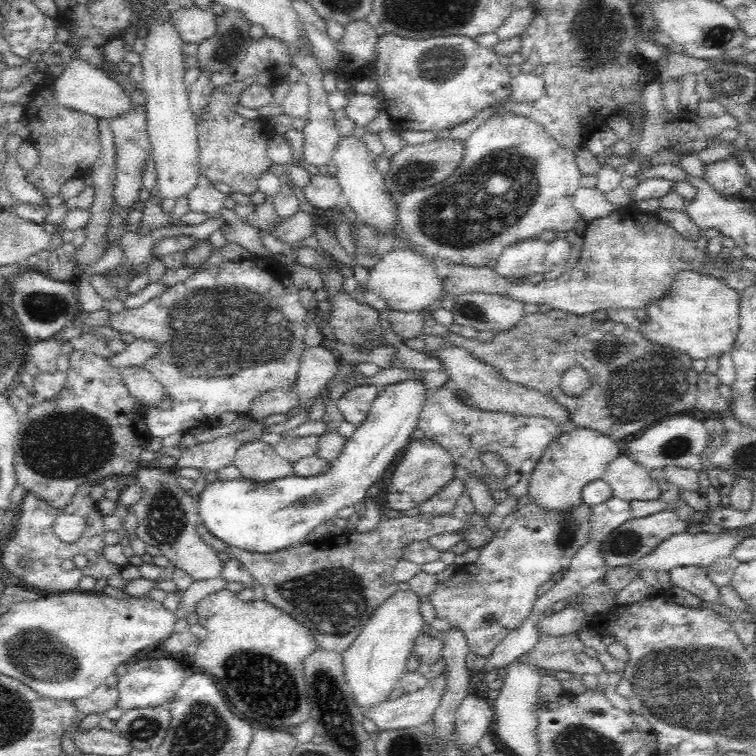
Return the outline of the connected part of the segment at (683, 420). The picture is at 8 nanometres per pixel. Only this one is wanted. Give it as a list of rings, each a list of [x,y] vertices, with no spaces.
[[[676,413],[660,422],[649,424],[640,432],[630,435],[619,443],[619,456],[627,456],[649,471],[674,465],[682,470],[702,471],[701,454],[708,444],[709,434],[703,421],[691,413]]]

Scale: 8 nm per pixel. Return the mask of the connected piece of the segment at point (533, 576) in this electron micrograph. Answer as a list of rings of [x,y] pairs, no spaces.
[[[532,501],[515,507],[511,513],[504,516],[497,533],[480,548],[475,563],[462,565],[448,580],[438,581],[438,586],[430,594],[430,603],[434,607],[437,620],[446,621],[449,629],[462,631],[468,641],[469,651],[476,656],[490,657],[506,635],[516,630],[532,614],[539,587],[546,580],[551,580],[557,572],[563,572],[574,554],[590,540],[590,514],[591,506],[584,501],[580,501],[565,513],[546,511]]]

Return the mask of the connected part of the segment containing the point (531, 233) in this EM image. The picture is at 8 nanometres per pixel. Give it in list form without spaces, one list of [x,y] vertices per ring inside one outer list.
[[[516,114],[491,117],[483,120],[463,142],[466,154],[462,164],[454,174],[450,174],[450,178],[446,178],[444,184],[410,191],[395,199],[395,228],[400,238],[379,234],[370,225],[360,222],[360,217],[354,218],[354,222],[350,223],[350,235],[356,245],[356,262],[360,266],[369,269],[393,249],[412,245],[429,260],[442,258],[452,264],[486,267],[490,260],[500,257],[508,246],[534,239],[544,231],[566,233],[582,219],[572,202],[582,176],[575,154],[559,146],[540,124]]]

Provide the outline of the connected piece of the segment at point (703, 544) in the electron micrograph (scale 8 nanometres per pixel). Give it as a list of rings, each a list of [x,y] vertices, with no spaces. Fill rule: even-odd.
[[[701,531],[699,533],[678,533],[662,541],[654,550],[651,550],[648,554],[645,554],[642,558],[639,558],[636,562],[629,565],[629,568],[634,573],[641,573],[641,570],[655,570],[656,573],[660,570],[670,570],[674,566],[710,566],[711,562],[714,562],[716,558],[729,557],[732,554],[732,550],[736,548],[736,544],[744,538],[748,538],[750,534],[744,533],[744,531],[726,531],[716,533],[708,533]]]

